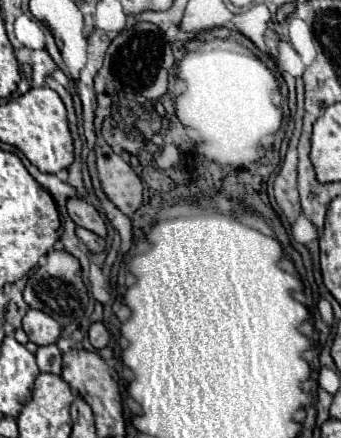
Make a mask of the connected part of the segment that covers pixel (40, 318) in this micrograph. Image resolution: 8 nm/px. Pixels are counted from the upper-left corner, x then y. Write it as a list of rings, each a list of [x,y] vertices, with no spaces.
[[[29,308],[27,314],[23,316],[23,330],[27,332],[29,340],[35,342],[37,346],[47,346],[57,342],[61,334],[57,320],[53,320],[49,314],[35,308]]]

